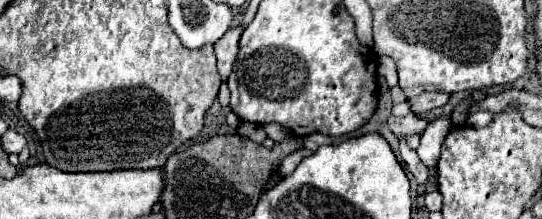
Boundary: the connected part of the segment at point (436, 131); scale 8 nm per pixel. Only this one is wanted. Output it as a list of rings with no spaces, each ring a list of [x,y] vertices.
[[[438,117],[430,123],[430,127],[422,133],[420,137],[420,147],[416,149],[420,161],[428,167],[428,169],[434,169],[436,167],[436,161],[440,157],[440,147],[450,131],[452,123],[448,117]]]

